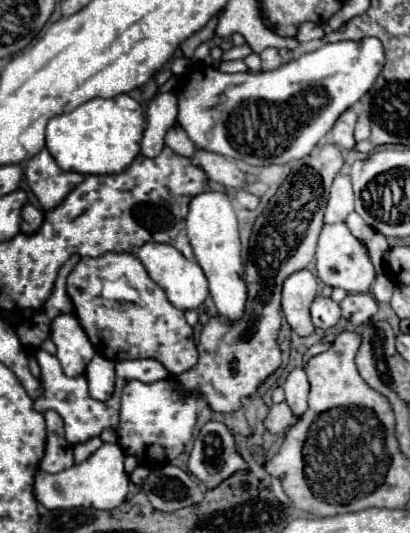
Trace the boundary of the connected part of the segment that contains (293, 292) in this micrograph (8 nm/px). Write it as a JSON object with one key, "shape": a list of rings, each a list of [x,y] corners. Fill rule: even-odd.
{"shape":[[[302,269],[284,281],[282,291],[284,317],[298,335],[314,333],[314,325],[310,321],[310,303],[316,297],[316,289],[318,279],[308,269]]]}

